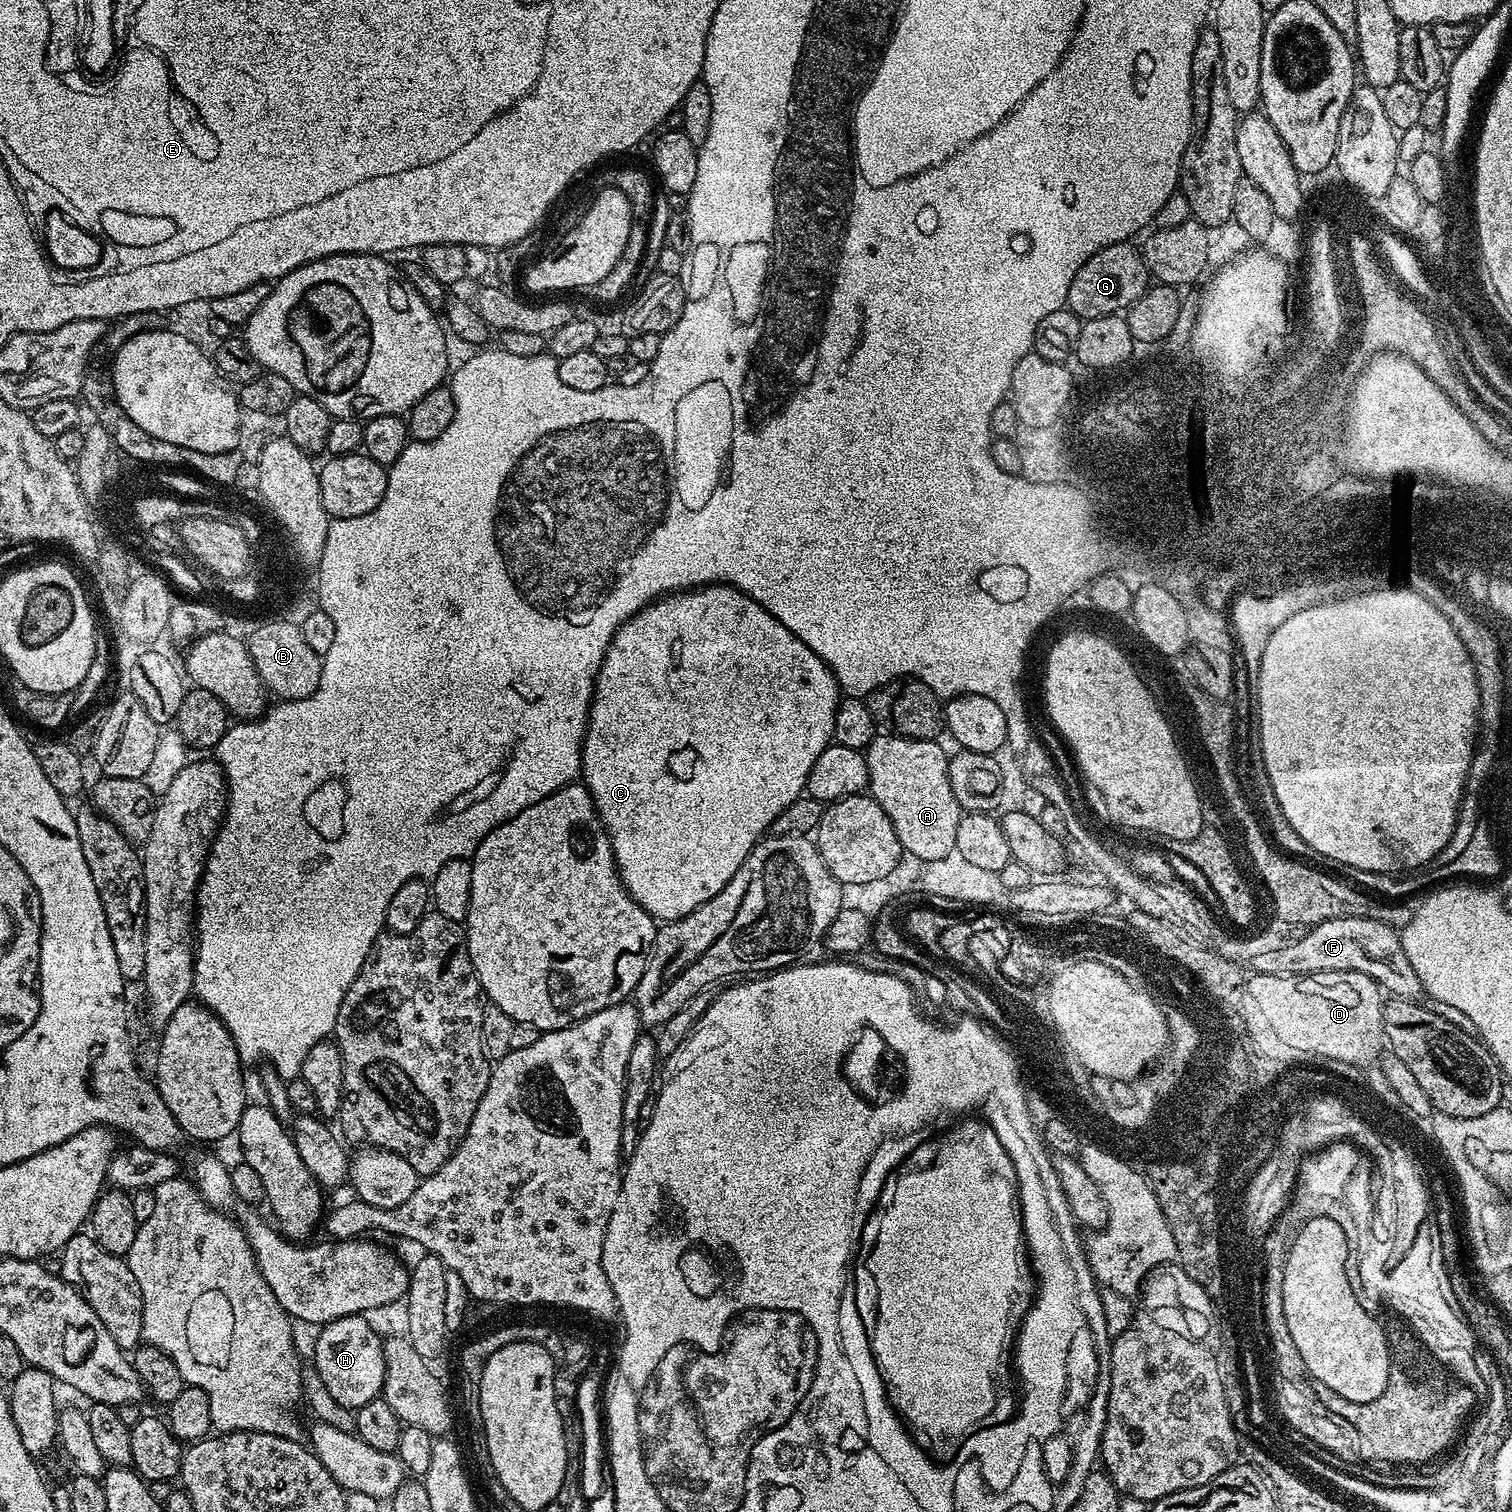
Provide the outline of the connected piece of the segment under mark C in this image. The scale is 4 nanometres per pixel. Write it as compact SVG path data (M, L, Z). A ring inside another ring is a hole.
M709 584L659 597L616 629L596 675L596 689L592 692L592 705L588 711L588 729L584 732L584 745L580 751L580 776L610 838L623 888L642 910L652 915L653 920L677 920L698 910L702 902L710 902L710 898L738 874L738 866L746 862L750 850L771 829L778 814L807 789L810 766L814 766L818 754L833 743L834 714L841 699L836 675L828 669L826 662L822 662L802 638L786 630L774 614L730 584Z

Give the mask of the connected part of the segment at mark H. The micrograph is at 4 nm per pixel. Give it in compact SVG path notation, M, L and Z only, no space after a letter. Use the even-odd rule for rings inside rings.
M363 1315L343 1316L319 1329L316 1336L316 1373L338 1406L358 1409L384 1391L384 1340Z

